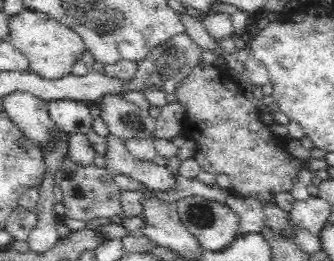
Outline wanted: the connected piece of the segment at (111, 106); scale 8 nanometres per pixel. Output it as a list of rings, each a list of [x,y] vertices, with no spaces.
[[[105,95],[95,104],[99,107],[100,117],[107,125],[111,136],[123,142],[132,138],[154,138],[155,120],[147,109],[123,99],[121,95]]]

